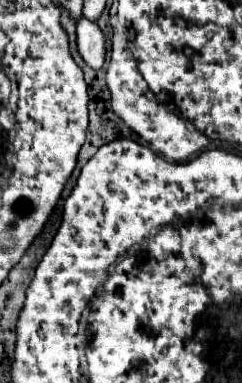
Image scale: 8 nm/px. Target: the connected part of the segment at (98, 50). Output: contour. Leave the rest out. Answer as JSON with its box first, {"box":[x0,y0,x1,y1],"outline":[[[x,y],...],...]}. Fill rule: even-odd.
{"box":[77,18,105,70],"outline":[[[81,18],[77,24],[77,52],[89,68],[101,70],[105,64],[105,36],[93,22]]]}

